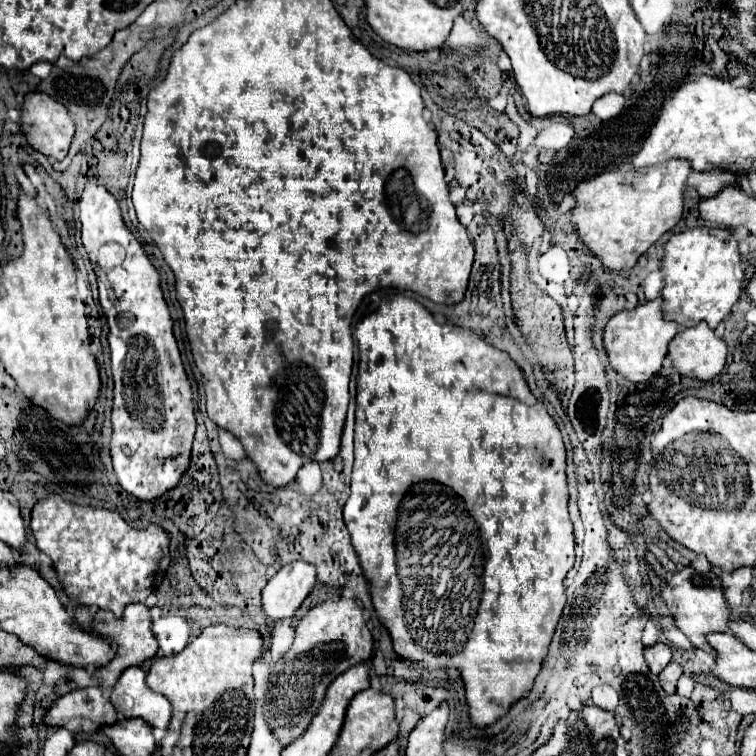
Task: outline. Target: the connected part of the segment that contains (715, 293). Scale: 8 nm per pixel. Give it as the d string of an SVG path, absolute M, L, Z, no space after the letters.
M695 226L677 232L665 244L663 266L663 314L667 320L679 322L689 328L705 320L711 328L717 328L731 312L731 306L739 300L745 282L745 268L739 252L739 242L727 228Z

